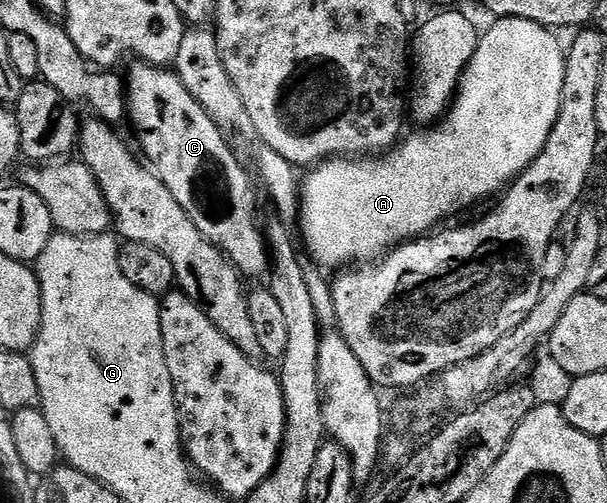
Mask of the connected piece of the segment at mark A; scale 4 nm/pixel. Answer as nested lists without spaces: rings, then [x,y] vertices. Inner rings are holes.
[[[518,19],[515,21],[494,21],[491,24],[491,27],[487,31],[485,29],[484,34],[479,38],[478,48],[475,49],[474,56],[471,57],[471,61],[458,83],[456,98],[441,122],[429,129],[419,130],[422,131],[419,135],[408,136],[409,134],[407,134],[401,142],[391,147],[381,157],[375,159],[370,157],[328,159],[305,172],[306,180],[303,178],[300,183],[300,230],[302,229],[302,235],[306,238],[307,248],[305,247],[305,250],[319,261],[323,268],[338,269],[343,265],[357,264],[359,261],[374,261],[383,253],[389,252],[401,244],[409,243],[433,232],[435,228],[442,225],[437,225],[437,223],[444,222],[449,215],[454,215],[457,211],[462,211],[465,207],[470,207],[473,203],[488,198],[489,195],[497,196],[503,188],[513,183],[518,174],[542,152],[544,141],[548,141],[548,133],[552,133],[552,125],[556,125],[556,117],[560,113],[560,93],[564,89],[564,69],[566,68],[564,47],[558,44],[558,39],[554,36],[557,34],[553,30],[544,28],[539,23]]]

